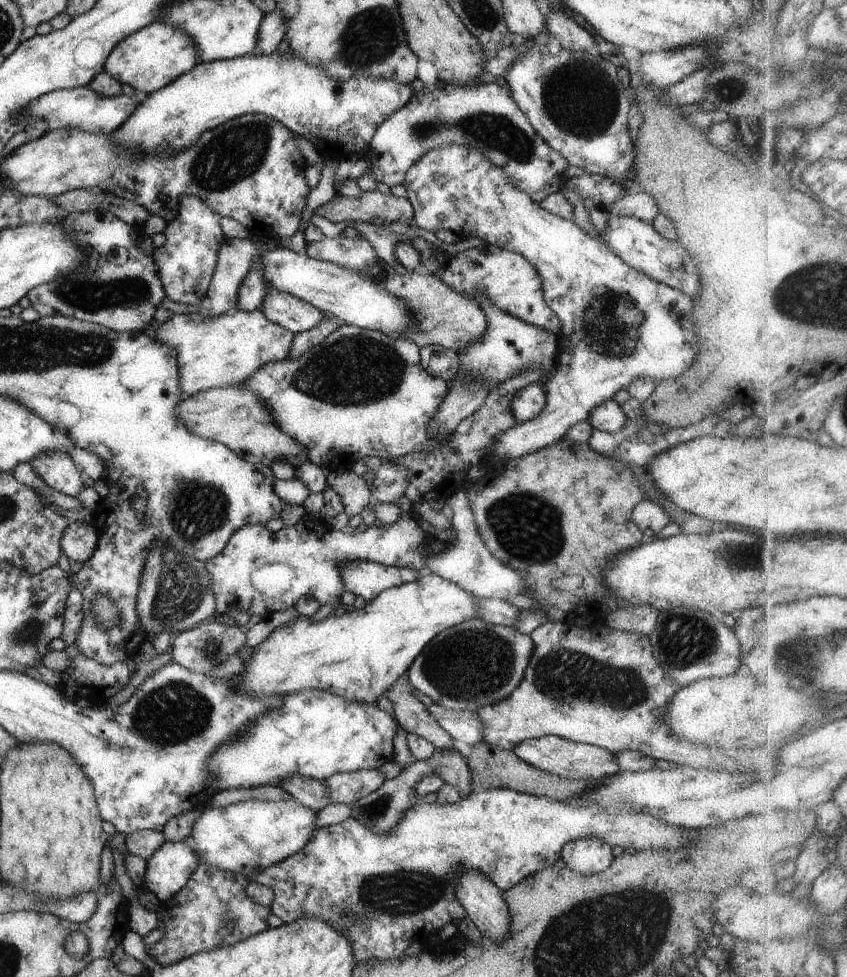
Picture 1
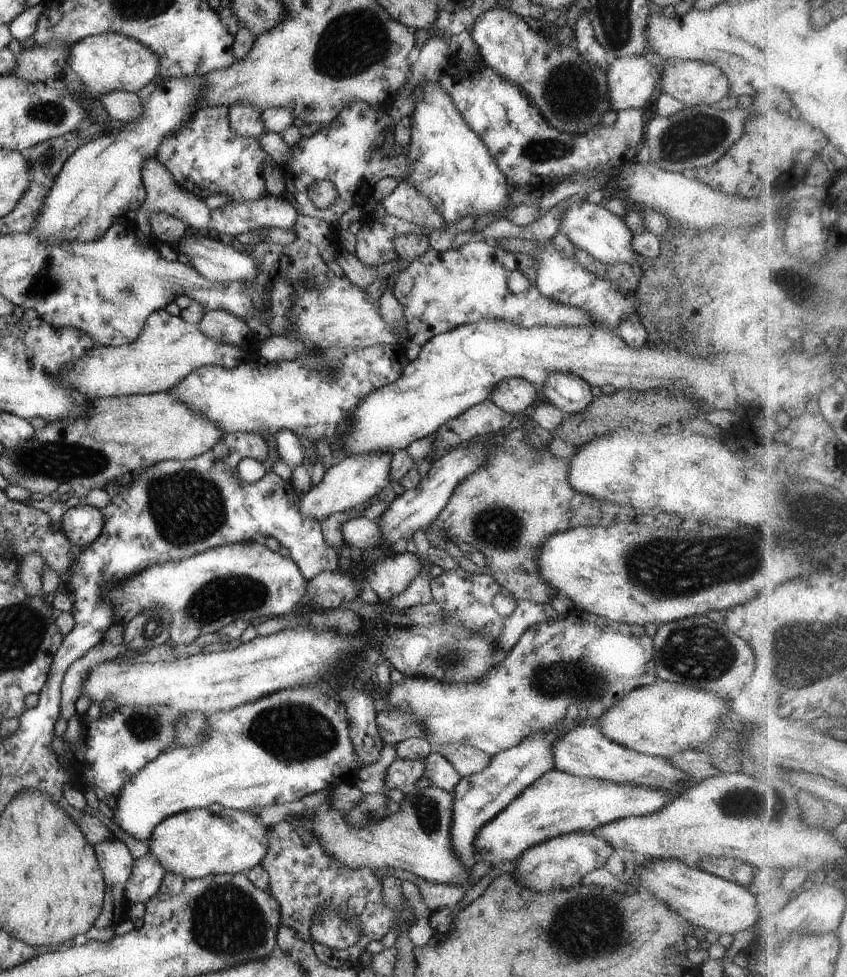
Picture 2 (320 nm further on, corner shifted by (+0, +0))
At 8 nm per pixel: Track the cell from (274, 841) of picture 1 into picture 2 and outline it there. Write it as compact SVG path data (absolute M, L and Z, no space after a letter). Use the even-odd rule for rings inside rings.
M208 809L187 810L159 822L153 830L147 844L159 863L167 870L177 874L180 881L185 879L201 879L208 875L224 873L236 874L254 868L267 851L268 827L262 824L250 811L224 809L221 814L213 814Z

